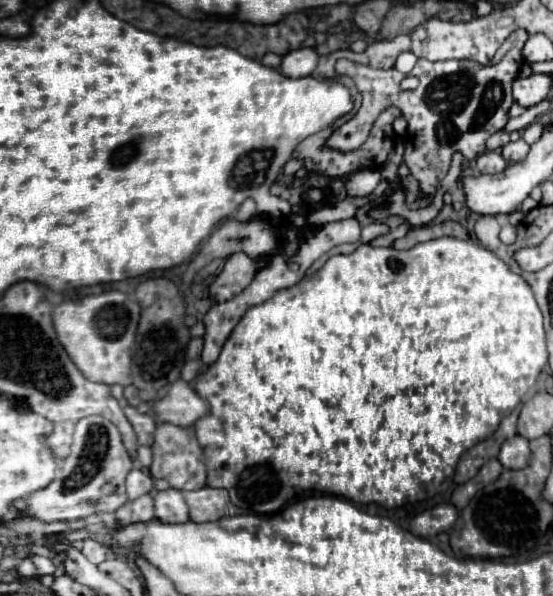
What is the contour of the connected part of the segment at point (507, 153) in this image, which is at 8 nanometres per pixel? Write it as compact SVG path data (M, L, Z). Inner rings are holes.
M518 138L516 142L510 142L502 148L502 156L508 164L516 164L516 162L522 162L526 158L528 150L530 150L530 146L522 138Z

